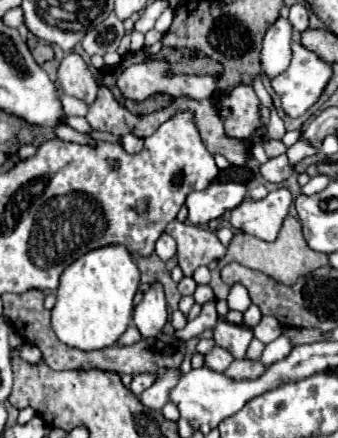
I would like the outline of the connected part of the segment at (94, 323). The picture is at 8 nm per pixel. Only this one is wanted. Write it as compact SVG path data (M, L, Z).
M122 245L90 251L76 259L60 277L56 305L52 309L52 331L76 349L96 351L114 345L132 319L132 299L140 285L140 271Z

